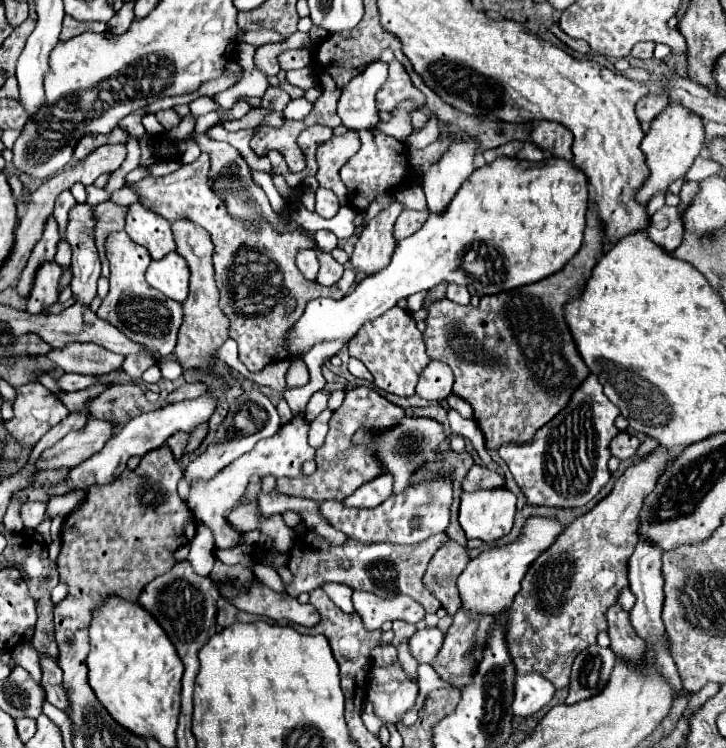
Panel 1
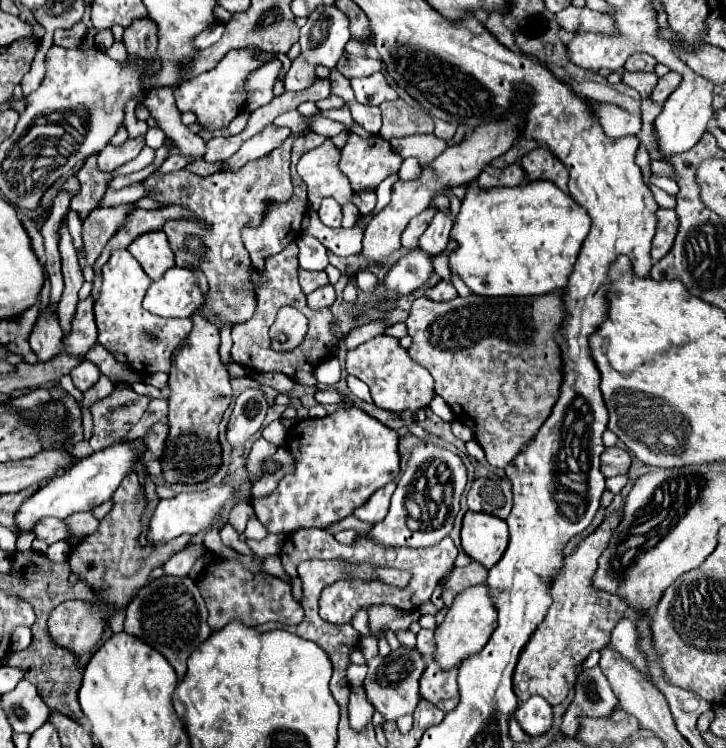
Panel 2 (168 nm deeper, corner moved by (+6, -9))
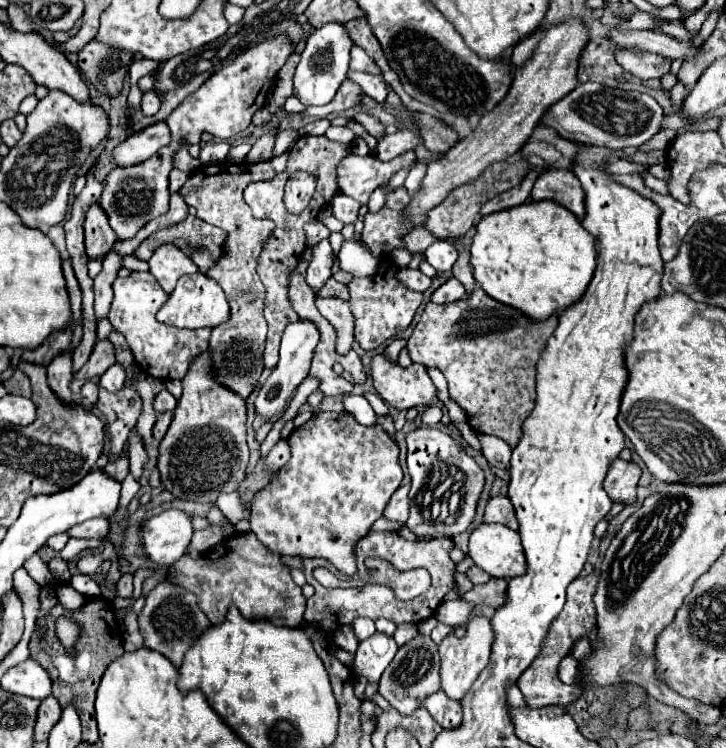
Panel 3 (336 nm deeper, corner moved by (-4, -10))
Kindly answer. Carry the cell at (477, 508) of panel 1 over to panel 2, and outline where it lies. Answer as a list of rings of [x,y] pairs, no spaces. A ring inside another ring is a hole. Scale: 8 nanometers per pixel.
[[[466,512],[462,520],[462,550],[484,568],[492,568],[508,546],[508,526],[504,520],[484,512]]]

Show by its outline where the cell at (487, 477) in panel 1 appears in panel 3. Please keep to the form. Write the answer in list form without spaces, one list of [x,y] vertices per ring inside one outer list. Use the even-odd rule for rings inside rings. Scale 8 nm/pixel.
[[[492,495],[486,503],[484,511],[484,521],[486,523],[502,523],[510,529],[518,529],[516,521],[516,511],[508,495]]]

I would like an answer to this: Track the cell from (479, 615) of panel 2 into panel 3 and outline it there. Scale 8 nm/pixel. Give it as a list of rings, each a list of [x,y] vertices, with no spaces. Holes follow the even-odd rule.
[[[474,615],[468,623],[464,623],[464,637],[456,637],[456,631],[452,631],[438,647],[440,651],[440,677],[442,677],[442,691],[450,695],[450,699],[462,699],[466,691],[472,687],[474,679],[480,675],[480,671],[490,663],[490,649],[494,643],[494,629],[488,617]]]

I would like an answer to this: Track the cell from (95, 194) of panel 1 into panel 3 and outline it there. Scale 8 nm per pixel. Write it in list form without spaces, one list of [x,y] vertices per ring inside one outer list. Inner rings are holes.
[[[172,169],[172,173],[170,173],[170,193],[178,191],[186,183],[186,179],[188,179],[188,173],[178,171],[178,169]]]

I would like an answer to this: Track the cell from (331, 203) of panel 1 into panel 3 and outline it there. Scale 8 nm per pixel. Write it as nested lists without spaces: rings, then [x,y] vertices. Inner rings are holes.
[[[338,193],[338,195],[332,199],[334,217],[336,217],[338,221],[342,221],[344,225],[346,225],[346,223],[356,223],[356,219],[358,219],[358,209],[360,209],[360,205],[358,205],[354,199],[350,199],[348,195]]]

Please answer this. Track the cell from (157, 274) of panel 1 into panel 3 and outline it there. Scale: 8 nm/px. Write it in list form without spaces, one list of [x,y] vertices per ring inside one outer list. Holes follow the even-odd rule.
[[[194,273],[194,275],[184,275],[178,279],[178,285],[168,295],[168,301],[160,307],[156,317],[158,321],[180,327],[180,329],[200,329],[200,327],[214,327],[218,323],[224,323],[228,319],[228,311],[230,307],[226,303],[224,291],[218,285],[218,281],[208,275]]]

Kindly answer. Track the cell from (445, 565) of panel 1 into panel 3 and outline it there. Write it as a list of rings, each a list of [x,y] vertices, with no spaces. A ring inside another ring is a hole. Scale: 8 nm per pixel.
[[[492,577],[488,583],[482,585],[474,585],[470,591],[466,591],[462,595],[464,601],[474,603],[474,605],[490,605],[494,609],[498,609],[498,603],[502,603],[506,593],[506,579],[496,579]]]

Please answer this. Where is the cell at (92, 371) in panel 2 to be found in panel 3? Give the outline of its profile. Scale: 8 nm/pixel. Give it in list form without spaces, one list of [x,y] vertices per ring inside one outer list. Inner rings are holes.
[[[88,381],[82,387],[82,407],[84,409],[92,409],[96,401],[98,401],[98,385],[92,383],[92,381]]]

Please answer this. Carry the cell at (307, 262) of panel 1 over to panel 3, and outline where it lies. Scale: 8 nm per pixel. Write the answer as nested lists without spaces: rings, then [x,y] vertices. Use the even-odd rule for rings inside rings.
[[[334,277],[328,279],[324,283],[324,287],[318,291],[320,297],[340,297],[340,299],[348,299],[348,287],[344,283],[338,283]]]

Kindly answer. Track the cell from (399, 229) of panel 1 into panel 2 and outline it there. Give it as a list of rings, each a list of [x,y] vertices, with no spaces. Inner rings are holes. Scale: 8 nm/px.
[[[428,208],[428,210],[424,210],[422,214],[418,214],[416,218],[410,220],[410,224],[406,226],[406,230],[402,234],[402,246],[404,248],[416,248],[418,246],[418,238],[430,226],[434,214],[436,214],[436,208]]]

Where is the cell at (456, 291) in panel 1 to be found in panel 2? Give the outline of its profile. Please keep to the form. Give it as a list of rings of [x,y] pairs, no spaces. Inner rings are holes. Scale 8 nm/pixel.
[[[440,280],[436,286],[426,290],[426,296],[430,300],[436,300],[436,302],[448,302],[448,300],[454,300],[458,296],[458,292],[456,292],[456,288],[450,282]]]

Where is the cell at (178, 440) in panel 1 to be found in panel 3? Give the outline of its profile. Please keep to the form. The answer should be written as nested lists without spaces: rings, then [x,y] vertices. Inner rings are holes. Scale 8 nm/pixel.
[[[166,411],[166,413],[162,413],[162,415],[158,417],[158,421],[156,421],[156,425],[154,425],[154,443],[160,443],[160,441],[162,441],[162,437],[166,435],[170,423],[172,423],[172,413],[170,413],[170,411]]]

